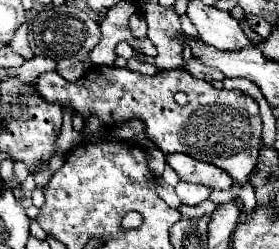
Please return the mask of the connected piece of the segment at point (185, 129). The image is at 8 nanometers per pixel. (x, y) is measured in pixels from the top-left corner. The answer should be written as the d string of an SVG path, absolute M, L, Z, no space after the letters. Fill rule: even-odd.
M93 66L73 84L65 82L57 72L45 72L37 78L35 92L45 102L57 102L59 106L69 102L73 114L81 114L85 120L97 116L105 128L137 118L145 126L145 136L165 154L181 152L223 168L235 184L247 182L257 164L261 150L261 116L257 102L241 90L217 90L209 82L189 76L183 68L143 76L129 68ZM175 92L189 96L185 108L173 100Z

